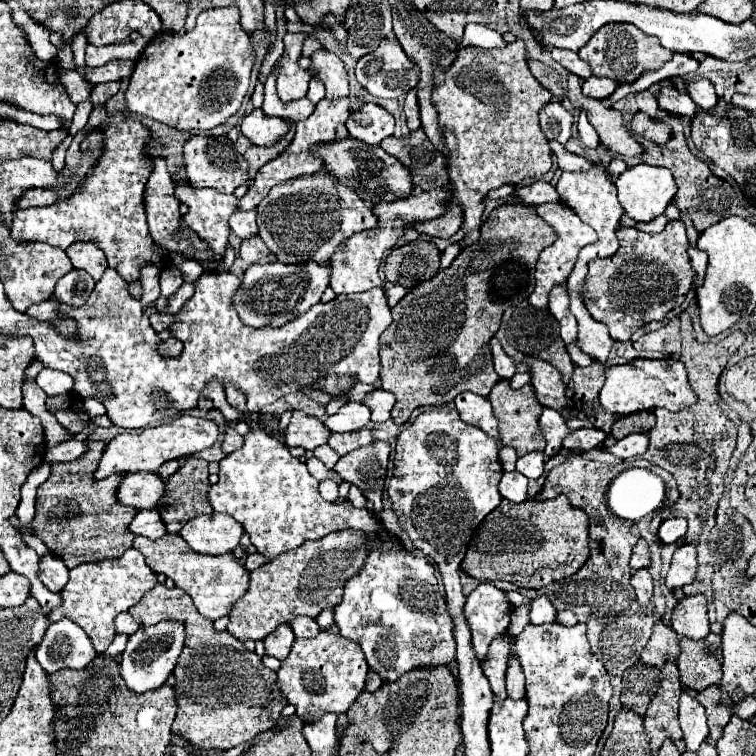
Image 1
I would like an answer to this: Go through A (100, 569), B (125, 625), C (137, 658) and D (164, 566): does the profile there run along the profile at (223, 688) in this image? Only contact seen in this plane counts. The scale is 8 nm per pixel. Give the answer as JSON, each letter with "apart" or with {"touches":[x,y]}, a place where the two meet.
{"A":{"touches":[141,597]},"B":{"touches":[135,618]},"C":{"touches":[183,641]},"D":{"touches":[193,603]}}

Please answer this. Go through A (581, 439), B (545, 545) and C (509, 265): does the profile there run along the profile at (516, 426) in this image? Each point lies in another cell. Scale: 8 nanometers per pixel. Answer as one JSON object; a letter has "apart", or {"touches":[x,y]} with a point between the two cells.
{"A":"apart","B":"apart","C":{"touches":[493,386]}}

